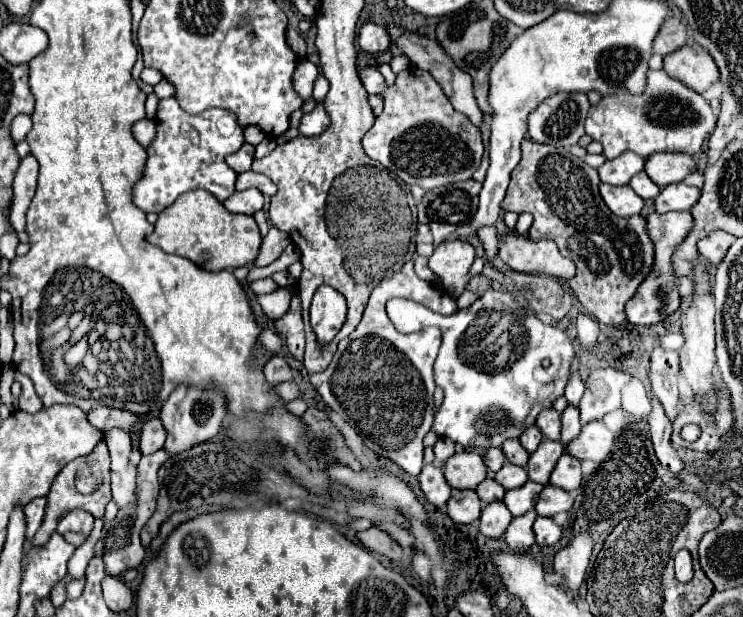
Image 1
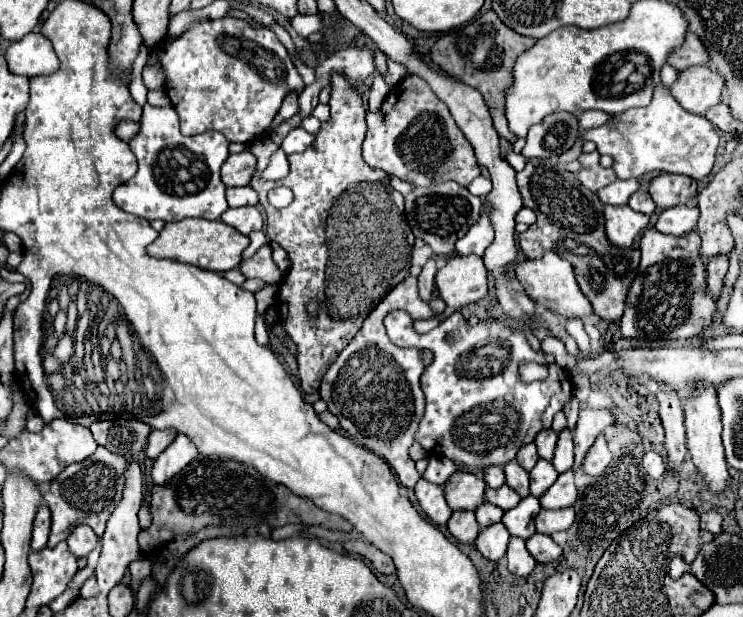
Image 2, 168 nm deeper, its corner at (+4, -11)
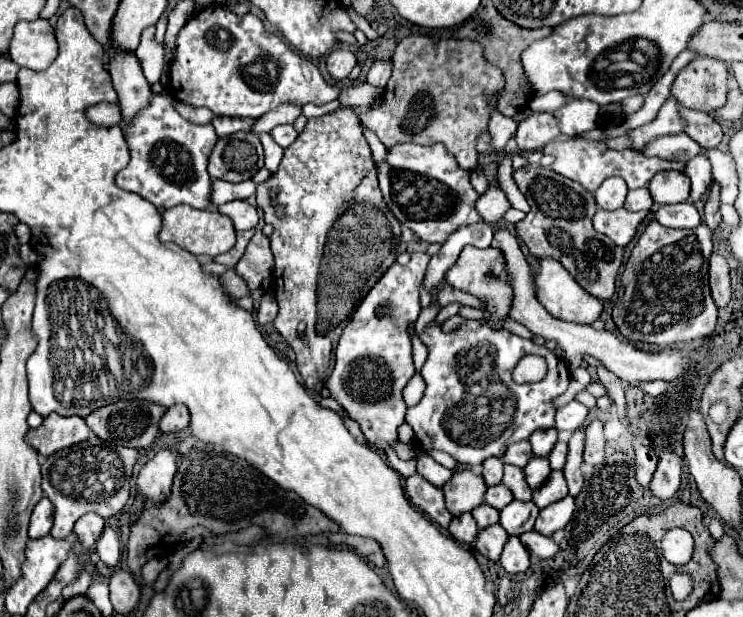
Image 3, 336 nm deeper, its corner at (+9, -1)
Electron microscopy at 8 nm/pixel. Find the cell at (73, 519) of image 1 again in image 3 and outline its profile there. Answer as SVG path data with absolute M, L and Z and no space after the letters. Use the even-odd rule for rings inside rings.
M85 514L83 518L79 518L75 522L73 534L79 538L79 542L83 544L83 548L93 550L95 542L99 540L99 536L103 532L103 526L105 526L103 518L99 518L97 514Z

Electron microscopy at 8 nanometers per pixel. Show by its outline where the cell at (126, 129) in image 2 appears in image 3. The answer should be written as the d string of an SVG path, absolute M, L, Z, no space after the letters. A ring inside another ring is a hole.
M101 102L87 108L87 118L101 126L115 126L115 124L121 124L121 110L119 110L119 104Z

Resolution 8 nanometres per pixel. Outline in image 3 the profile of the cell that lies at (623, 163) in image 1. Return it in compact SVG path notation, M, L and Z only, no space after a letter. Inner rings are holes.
M607 178L597 190L595 190L595 200L599 204L599 208L603 210L617 210L623 206L627 196L627 184L623 182L623 178Z

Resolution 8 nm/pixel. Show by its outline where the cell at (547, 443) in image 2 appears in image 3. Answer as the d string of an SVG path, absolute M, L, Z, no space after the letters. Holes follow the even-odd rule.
M555 428L535 430L535 434L531 434L529 442L533 446L533 454L535 456L547 456L553 450L555 442L557 442L557 430Z

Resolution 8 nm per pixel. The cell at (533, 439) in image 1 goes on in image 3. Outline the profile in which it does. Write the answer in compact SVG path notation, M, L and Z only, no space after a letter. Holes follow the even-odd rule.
M521 440L521 442L515 442L515 444L511 444L507 448L507 452L503 456L503 462L513 464L513 466L519 466L519 468L525 468L531 456L533 456L531 444L527 440Z

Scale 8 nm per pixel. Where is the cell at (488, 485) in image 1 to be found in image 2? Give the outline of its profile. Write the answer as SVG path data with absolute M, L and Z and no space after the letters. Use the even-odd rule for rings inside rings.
M484 502L484 504L480 504L480 506L476 508L476 520L478 520L478 524L480 524L482 528L500 522L500 520L502 520L502 514L504 514L504 512L502 512L500 508L494 508L494 504L488 504L488 502Z

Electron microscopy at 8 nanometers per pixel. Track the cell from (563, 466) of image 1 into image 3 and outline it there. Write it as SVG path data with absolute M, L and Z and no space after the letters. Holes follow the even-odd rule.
M553 470L547 478L547 482L533 490L533 502L539 506L539 508L545 508L549 504L553 504L555 500L561 500L567 496L567 482L565 482L565 476L561 470Z

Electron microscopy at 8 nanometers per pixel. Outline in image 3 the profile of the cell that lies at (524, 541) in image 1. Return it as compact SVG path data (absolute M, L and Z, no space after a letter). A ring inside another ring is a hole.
M509 536L499 562L509 574L519 574L529 568L529 554L517 536Z

